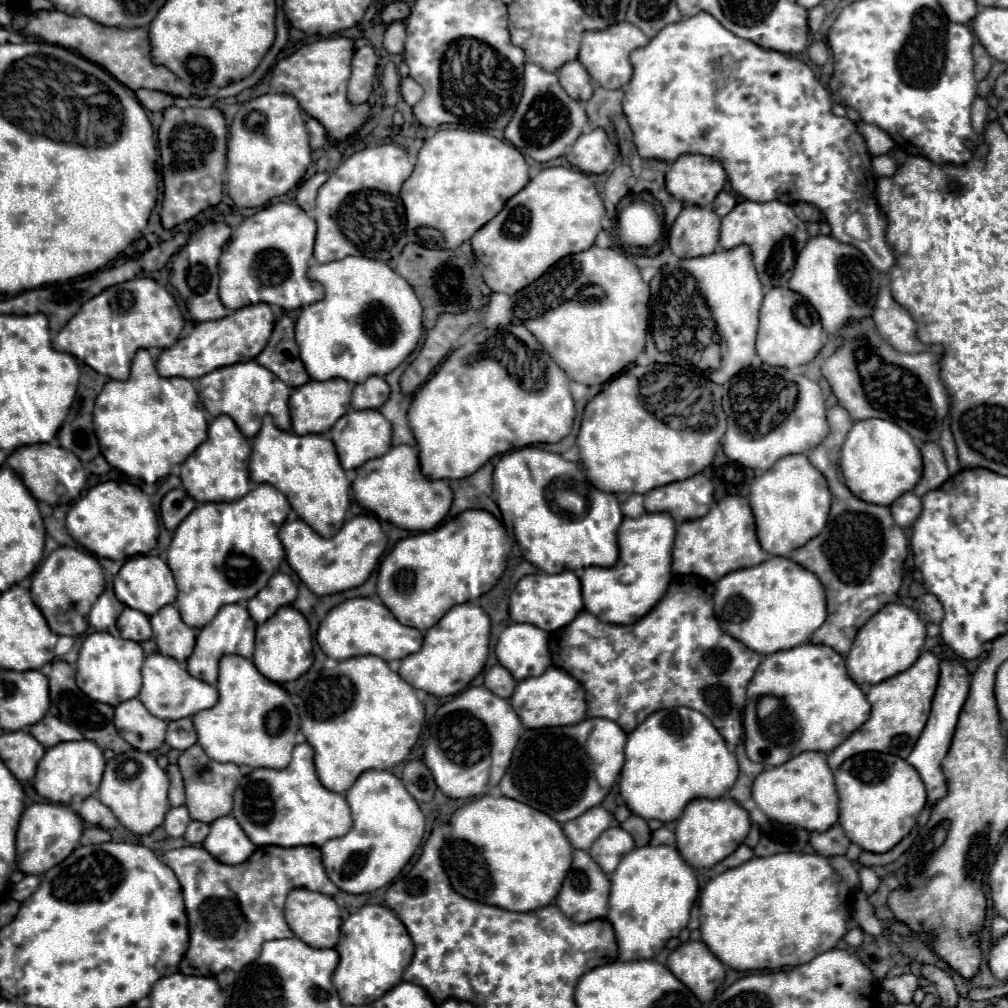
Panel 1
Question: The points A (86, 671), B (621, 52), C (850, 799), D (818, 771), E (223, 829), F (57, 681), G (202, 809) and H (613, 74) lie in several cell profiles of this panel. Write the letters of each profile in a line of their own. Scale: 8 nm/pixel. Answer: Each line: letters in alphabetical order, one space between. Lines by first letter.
A
B H
C
D
E
F
G

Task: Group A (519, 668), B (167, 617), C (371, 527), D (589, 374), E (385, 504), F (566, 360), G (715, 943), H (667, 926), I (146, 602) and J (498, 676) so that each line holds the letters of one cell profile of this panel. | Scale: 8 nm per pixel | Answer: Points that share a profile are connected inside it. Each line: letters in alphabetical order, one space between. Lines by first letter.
A
B
C
D F
E
G
H
I
J

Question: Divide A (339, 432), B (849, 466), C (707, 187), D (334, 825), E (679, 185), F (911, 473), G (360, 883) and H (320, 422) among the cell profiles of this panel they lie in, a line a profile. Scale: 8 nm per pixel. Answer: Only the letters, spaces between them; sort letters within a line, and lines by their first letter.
A
B F
C E
D
G
H

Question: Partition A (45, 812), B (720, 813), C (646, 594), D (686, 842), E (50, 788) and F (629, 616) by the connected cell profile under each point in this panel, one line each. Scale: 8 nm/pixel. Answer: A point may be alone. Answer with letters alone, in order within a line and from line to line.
A
B D
C F
E

